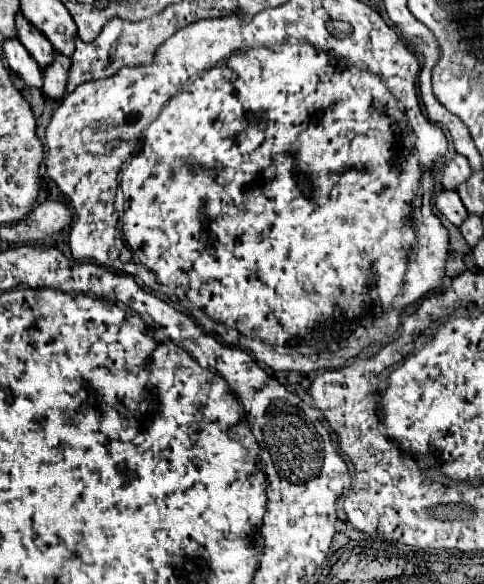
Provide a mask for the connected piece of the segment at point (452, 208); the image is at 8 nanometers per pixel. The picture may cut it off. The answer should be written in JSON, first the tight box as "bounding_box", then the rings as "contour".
{"bounding_box":[436,190,468,226],"contour":[[[440,190],[436,194],[436,208],[454,224],[460,226],[464,222],[464,218],[468,216],[460,196],[454,190]]]}

